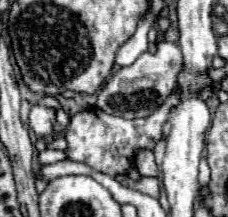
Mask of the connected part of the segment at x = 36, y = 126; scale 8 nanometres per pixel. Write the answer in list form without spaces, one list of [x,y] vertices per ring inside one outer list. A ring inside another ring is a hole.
[[[43,105],[31,107],[29,127],[37,137],[51,137],[53,123],[55,123],[55,109],[49,109],[49,107],[43,107]]]

